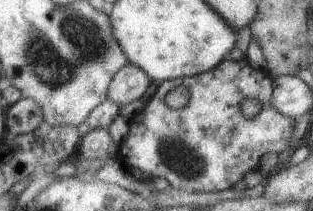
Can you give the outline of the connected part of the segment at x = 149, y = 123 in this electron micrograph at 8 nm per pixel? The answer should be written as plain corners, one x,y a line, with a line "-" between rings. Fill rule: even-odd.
243,57
239,61
232,60
221,60
215,67
208,69
207,71
192,75
185,76
182,78
175,78
172,80
162,81
158,83
156,87
155,93
144,103
144,106
138,111
135,112
128,121
128,135
122,142
120,142
118,149
118,157
125,165
125,168
130,169
131,167
135,168
137,173
148,173
150,175
150,179
153,177
161,177
161,179
165,179
171,187
176,189
189,189
189,191
204,191
209,193
213,192
227,192
227,190
232,186
238,183
243,179
244,173
247,173
250,169
255,169
257,167
257,162
259,161
259,157
263,155
263,153
277,153
278,155
282,152
285,152
290,147
290,138
292,137
292,133
296,124
294,118
290,118
284,116
282,113
279,113
272,105
272,78
265,72
260,69
253,69
-
177,85
184,85
190,92
189,99
187,103
179,108
179,109
170,109
165,102
163,101
163,97
165,94
-
245,98
253,98
257,99
260,103
260,110
256,113
254,117
244,117
241,114
241,109
239,105
241,105
241,101

